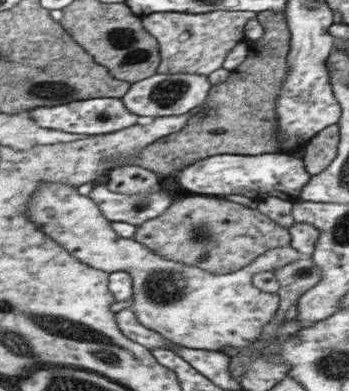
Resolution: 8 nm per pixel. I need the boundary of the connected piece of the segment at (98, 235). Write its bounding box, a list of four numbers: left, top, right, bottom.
[29,182,305,351]

